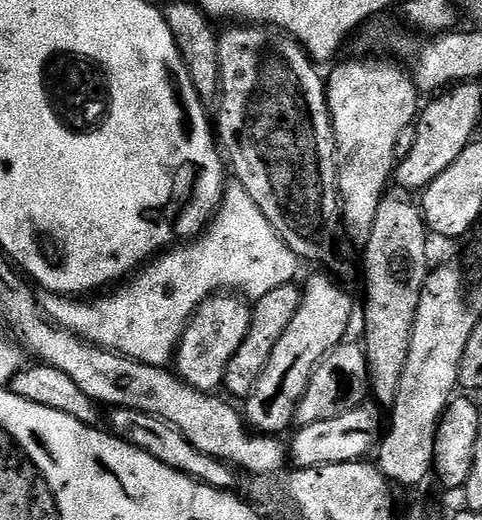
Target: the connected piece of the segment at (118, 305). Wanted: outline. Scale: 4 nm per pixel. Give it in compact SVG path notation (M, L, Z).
M234 181L225 188L224 198L222 200L222 206L218 208L214 213L213 219L210 220L205 231L193 241L187 241L181 245L175 246L173 249L167 249L157 257L150 260L145 264L137 273L129 276L121 285L115 286L109 293L102 293L97 296L98 299L95 303L86 303L85 298L82 297L67 297L65 295L52 295L47 294L45 298L41 300L42 309L46 312L47 316L53 322L57 323L59 327L62 327L66 331L71 331L73 335L78 335L87 343L94 343L98 347L103 347L109 351L115 351L118 355L125 355L127 359L135 359L141 363L147 363L153 367L166 367L167 364L175 358L178 350L178 343L182 339L182 334L186 331L186 324L190 322L191 315L197 307L209 299L211 295L217 295L223 289L229 289L231 292L237 293L239 296L245 297L250 301L257 301L260 297L264 297L264 293L272 293L272 289L280 289L281 283L293 283L296 276L294 276L294 263L296 264L296 257L292 253L292 249L288 246L283 239L278 236L276 229L268 221L268 217L260 211L260 205L256 205L256 201L252 201L251 194L248 193L248 189L244 189L244 185L240 185Z

